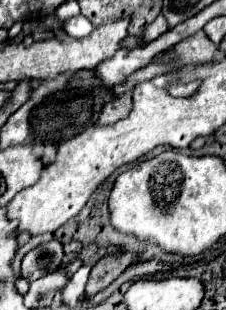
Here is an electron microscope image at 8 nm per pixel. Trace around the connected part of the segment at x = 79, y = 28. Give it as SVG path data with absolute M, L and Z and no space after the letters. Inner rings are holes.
M71 16L71 18L67 18L65 22L63 22L63 30L69 34L69 36L73 36L73 38L83 38L83 36L87 36L89 32L91 32L91 28L93 28L93 24L85 18L85 16Z

